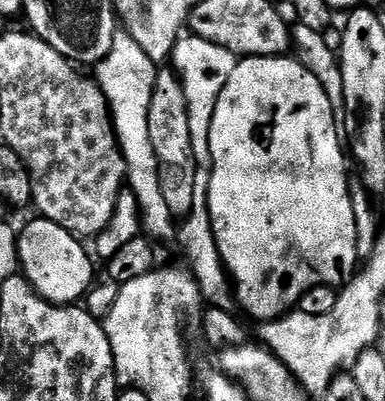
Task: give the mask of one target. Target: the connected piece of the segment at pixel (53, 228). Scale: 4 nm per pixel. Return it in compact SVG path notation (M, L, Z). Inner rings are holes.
M34 217L18 236L18 262L21 274L38 290L42 298L59 305L74 305L90 290L94 279L91 252L82 248L83 240L56 221Z

